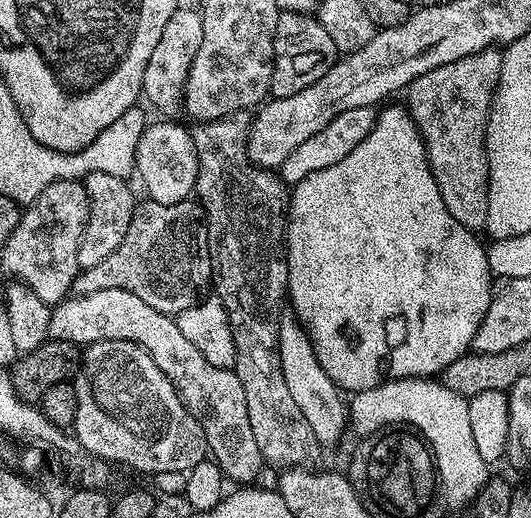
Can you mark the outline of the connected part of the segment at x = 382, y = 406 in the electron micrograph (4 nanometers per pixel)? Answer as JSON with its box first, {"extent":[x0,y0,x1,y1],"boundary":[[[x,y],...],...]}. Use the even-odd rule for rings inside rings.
{"extent":[350,377,490,501],"boundary":[[[399,377],[397,381],[384,381],[378,387],[370,387],[361,393],[351,394],[350,397],[350,425],[351,428],[356,428],[360,435],[377,433],[380,429],[388,428],[390,423],[407,423],[409,426],[415,427],[420,436],[428,443],[428,448],[431,449],[433,457],[436,458],[436,467],[440,474],[440,490],[444,494],[452,493],[452,497],[468,497],[471,501],[476,498],[480,489],[487,483],[490,476],[490,465],[482,459],[482,455],[478,453],[478,446],[474,443],[474,435],[470,432],[470,407],[468,406],[468,398],[464,397],[458,391],[454,391],[449,385],[444,384],[440,379],[425,379],[422,377]]]}

